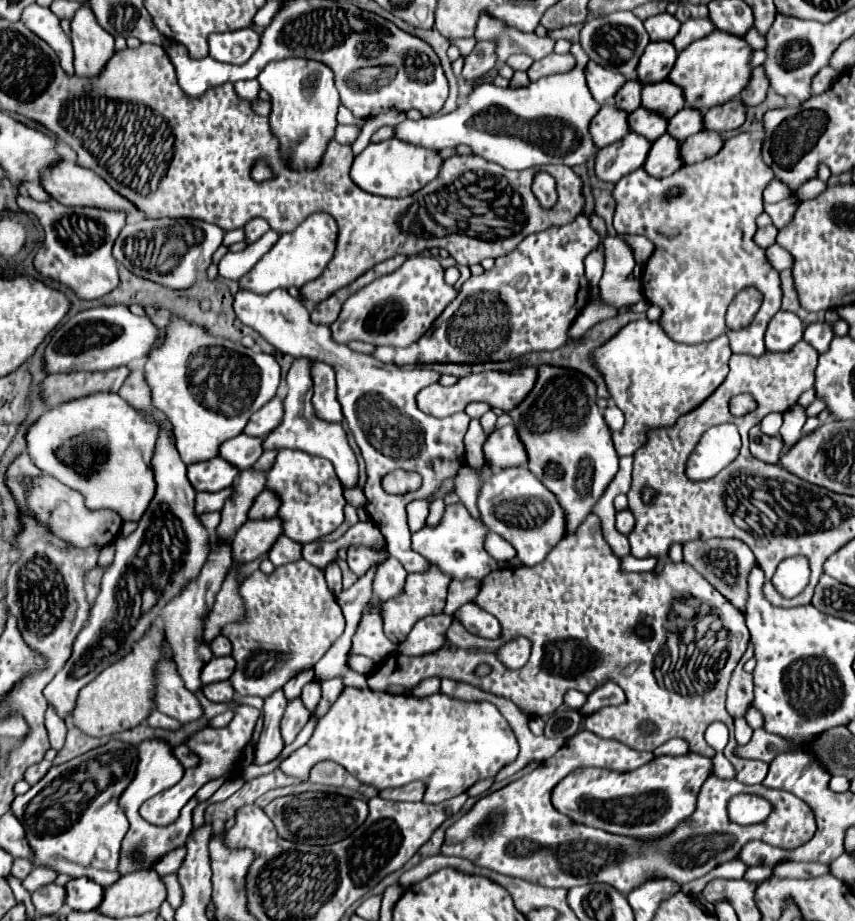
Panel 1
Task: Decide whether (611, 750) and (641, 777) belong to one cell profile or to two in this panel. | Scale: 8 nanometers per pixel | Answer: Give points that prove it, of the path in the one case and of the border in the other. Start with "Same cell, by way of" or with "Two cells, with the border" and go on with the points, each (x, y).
Two cells, with the border (656, 757), (651, 762), (648, 762), (648, 764), (636, 768), (636, 770), (614, 772), (608, 769), (586, 768), (571, 773), (565, 779)

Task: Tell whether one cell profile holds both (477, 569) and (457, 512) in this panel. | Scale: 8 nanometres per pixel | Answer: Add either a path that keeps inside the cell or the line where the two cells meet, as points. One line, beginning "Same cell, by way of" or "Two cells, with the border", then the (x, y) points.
Same cell, by way of (462, 540)

